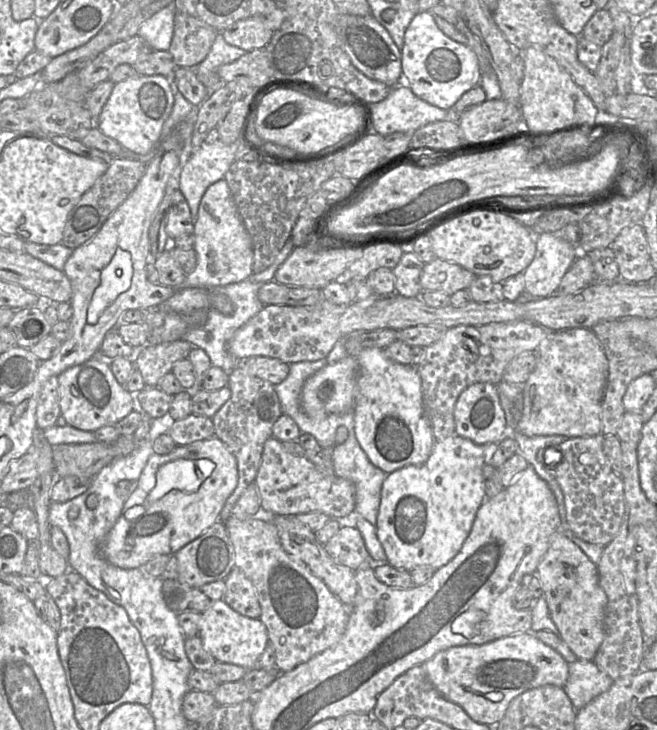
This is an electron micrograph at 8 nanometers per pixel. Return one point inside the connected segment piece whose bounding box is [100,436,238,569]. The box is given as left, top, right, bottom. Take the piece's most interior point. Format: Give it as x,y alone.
178,496

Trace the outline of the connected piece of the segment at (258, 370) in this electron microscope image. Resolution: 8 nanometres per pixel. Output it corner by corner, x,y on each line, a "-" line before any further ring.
266,356
238,359
237,367
245,370
249,375
270,382
274,386
284,381
290,371
290,364

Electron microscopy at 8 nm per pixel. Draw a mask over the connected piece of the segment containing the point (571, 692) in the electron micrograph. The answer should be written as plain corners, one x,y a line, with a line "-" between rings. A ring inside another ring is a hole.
577,660
569,663
568,669
564,690
576,710
580,710
606,692
614,682
594,661

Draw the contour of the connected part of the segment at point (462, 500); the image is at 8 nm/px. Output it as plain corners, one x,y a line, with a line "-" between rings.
455,434
436,441
429,458
423,464
408,465
387,475
381,489
381,502
375,525
388,564
407,571
419,567
439,569
458,554
469,536
478,509
486,500
484,464
485,445
475,444

